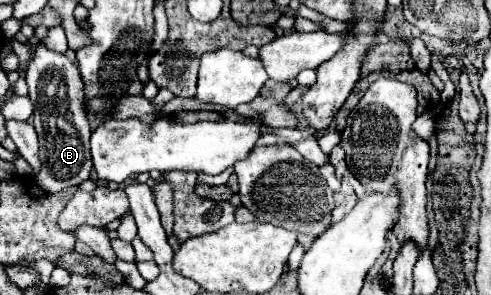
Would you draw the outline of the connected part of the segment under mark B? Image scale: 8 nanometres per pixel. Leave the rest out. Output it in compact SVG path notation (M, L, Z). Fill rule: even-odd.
M40 45L26 71L30 101L34 103L32 125L40 143L40 173L36 183L48 191L58 193L66 187L78 187L90 177L90 125L84 109L84 83L80 81L78 67L64 55Z

